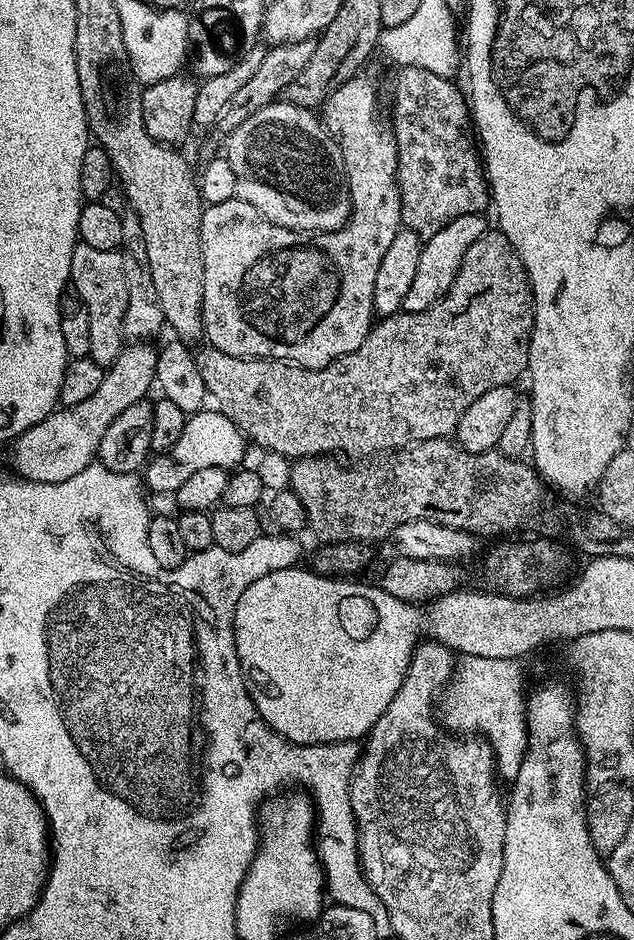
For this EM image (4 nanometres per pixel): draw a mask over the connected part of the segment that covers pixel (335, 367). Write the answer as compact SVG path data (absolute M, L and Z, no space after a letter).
M485 230L482 234L482 238L478 238L478 242L474 242L474 246L470 246L470 250L466 250L466 258L462 258L462 266L458 270L458 274L454 278L454 282L450 286L450 290L439 302L437 302L437 304L432 304L429 308L422 310L421 312L405 312L401 310L395 312L392 316L385 316L377 319L375 323L373 323L372 329L369 330L368 337L362 342L362 346L358 346L358 350L354 350L350 354L342 354L342 358L338 358L334 362L330 362L324 368L301 368L298 364L289 364L287 360L270 360L258 356L235 356L234 354L220 352L217 348L211 346L205 347L205 352L202 352L202 350L197 351L196 361L198 362L198 370L202 373L202 382L206 386L209 397L211 397L213 401L216 399L216 403L214 403L215 407L222 415L225 415L230 422L236 424L236 427L244 433L245 437L247 437L253 445L256 443L257 446L262 448L261 450L265 453L273 452L276 455L282 455L287 458L303 458L306 456L322 456L328 458L333 454L336 454L332 452L345 452L348 456L368 456L364 458L376 458L381 454L392 454L397 450L407 449L413 444L420 444L423 440L438 440L441 438L451 437L456 431L456 427L462 418L462 414L466 414L466 410L470 410L471 404L473 404L473 402L478 402L478 398L482 398L482 394L486 394L486 390L494 390L498 386L506 386L507 384L515 385L517 383L516 379L518 379L519 376L523 377L525 373L527 373L528 347L530 346L531 337L532 318L530 315L530 289L528 287L528 275L526 274L526 270L518 258L518 254L514 250L514 246L510 246L510 242L506 237L504 237L503 232L499 230L493 230L493 232L492 230Z

